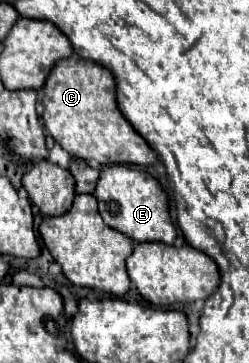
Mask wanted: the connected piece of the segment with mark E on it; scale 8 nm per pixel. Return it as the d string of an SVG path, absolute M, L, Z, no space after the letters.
M108 166L100 172L94 196L98 200L100 216L110 228L116 228L136 242L174 244L176 228L168 214L168 198L160 188L158 180L152 178L148 172L128 166Z

